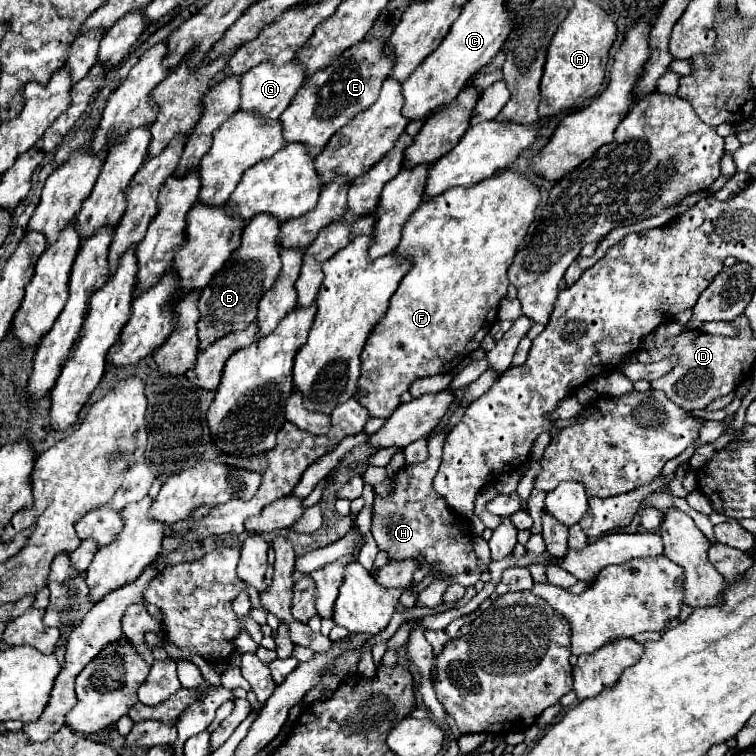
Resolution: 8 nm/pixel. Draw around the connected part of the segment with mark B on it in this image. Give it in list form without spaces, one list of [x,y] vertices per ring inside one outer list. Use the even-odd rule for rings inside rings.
[[[258,214],[250,220],[250,224],[244,228],[242,244],[234,250],[232,258],[224,264],[224,268],[210,280],[206,288],[202,288],[200,294],[200,350],[210,344],[210,340],[216,340],[218,336],[224,336],[226,332],[236,332],[246,328],[256,318],[256,306],[258,300],[266,294],[268,288],[278,278],[280,272],[280,222],[270,214]]]

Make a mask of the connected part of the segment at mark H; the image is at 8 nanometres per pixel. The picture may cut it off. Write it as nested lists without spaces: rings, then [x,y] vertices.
[[[444,424],[438,434],[428,438],[428,458],[424,462],[404,466],[396,474],[394,496],[390,500],[378,500],[378,496],[376,496],[374,504],[372,504],[372,510],[374,510],[372,536],[380,550],[390,552],[390,556],[394,560],[416,558],[420,564],[422,562],[438,564],[440,566],[438,572],[444,572],[450,576],[450,580],[438,580],[438,582],[430,584],[428,594],[420,592],[418,602],[424,606],[442,604],[442,594],[446,590],[446,584],[458,582],[462,586],[474,586],[480,578],[480,570],[476,568],[476,554],[472,550],[474,532],[468,530],[468,522],[466,522],[466,528],[462,524],[452,522],[458,516],[448,508],[446,500],[442,500],[432,488],[432,478],[436,476],[438,466],[442,462],[442,444],[448,434],[444,430],[450,430],[450,424]]]

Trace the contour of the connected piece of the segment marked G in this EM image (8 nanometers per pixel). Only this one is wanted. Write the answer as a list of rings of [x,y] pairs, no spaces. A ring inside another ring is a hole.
[[[290,60],[284,66],[276,66],[272,62],[262,62],[242,74],[242,110],[256,110],[260,116],[278,120],[280,114],[288,108],[290,100],[296,96],[300,86],[304,84],[304,64],[298,60]]]

